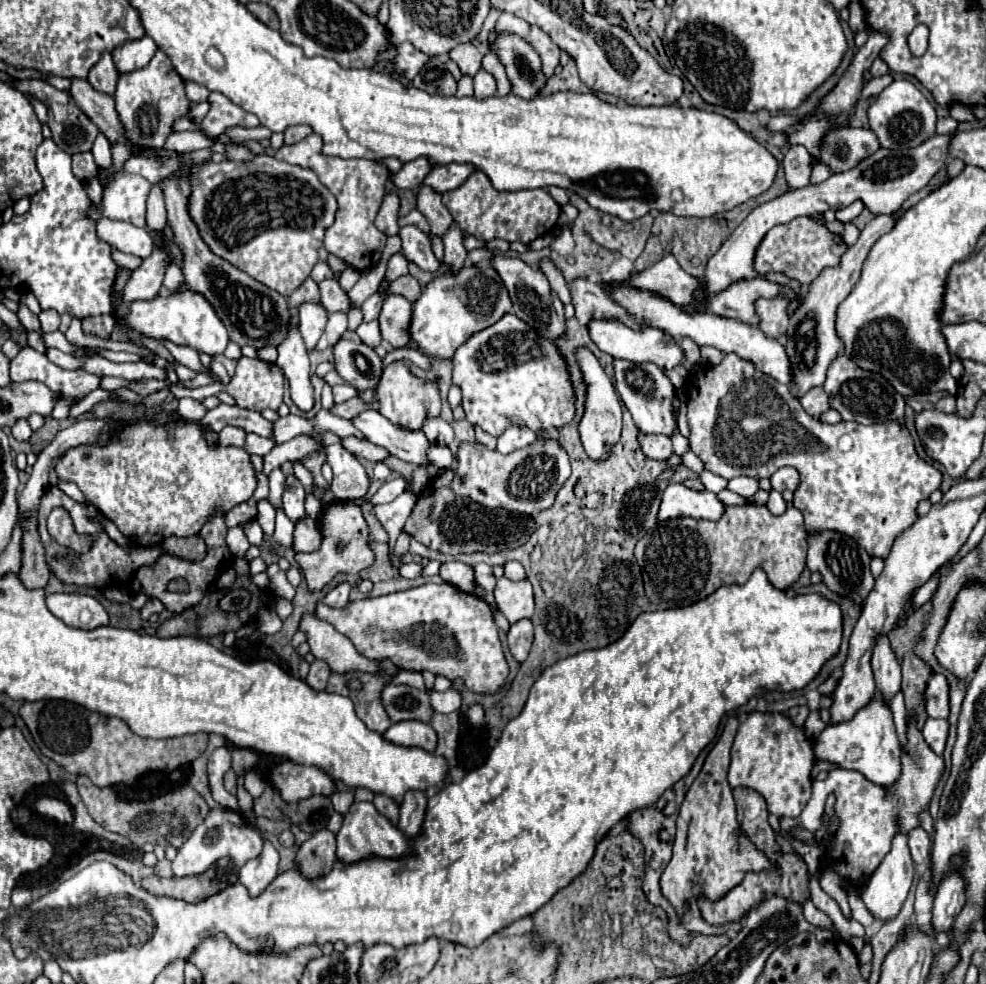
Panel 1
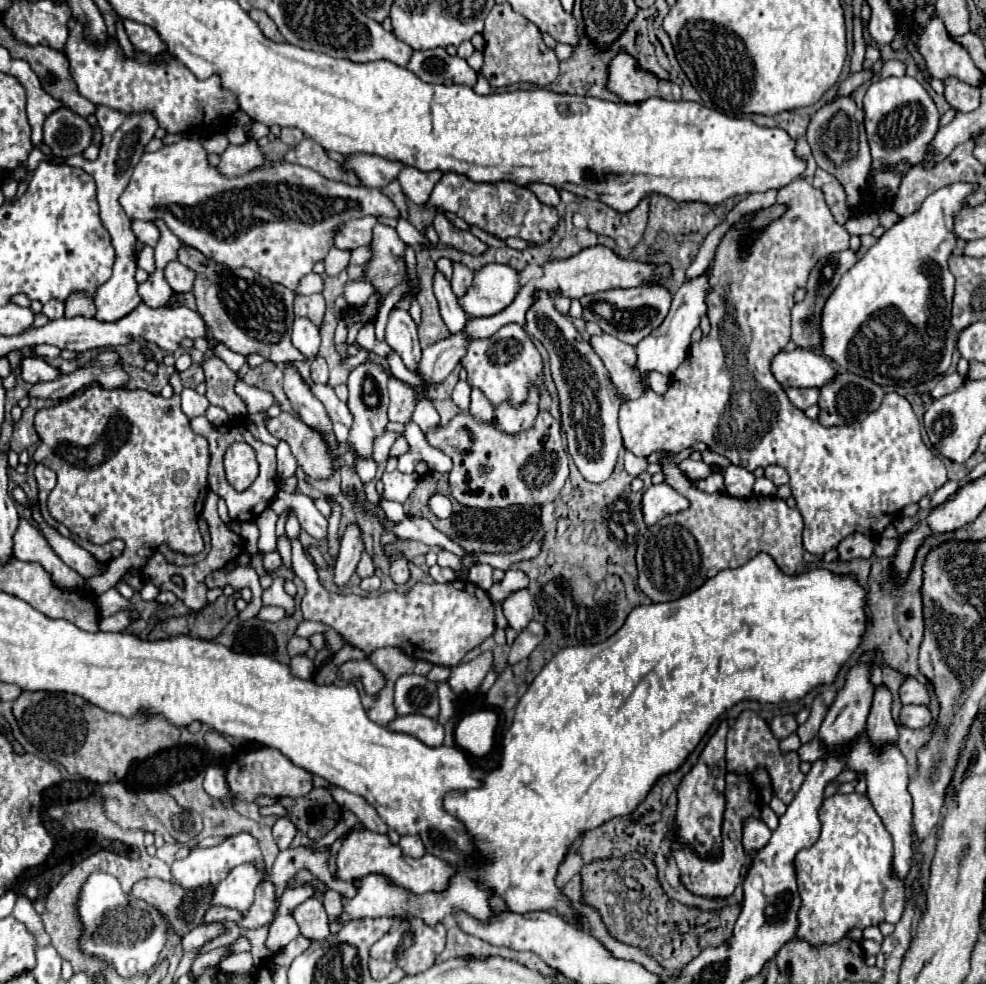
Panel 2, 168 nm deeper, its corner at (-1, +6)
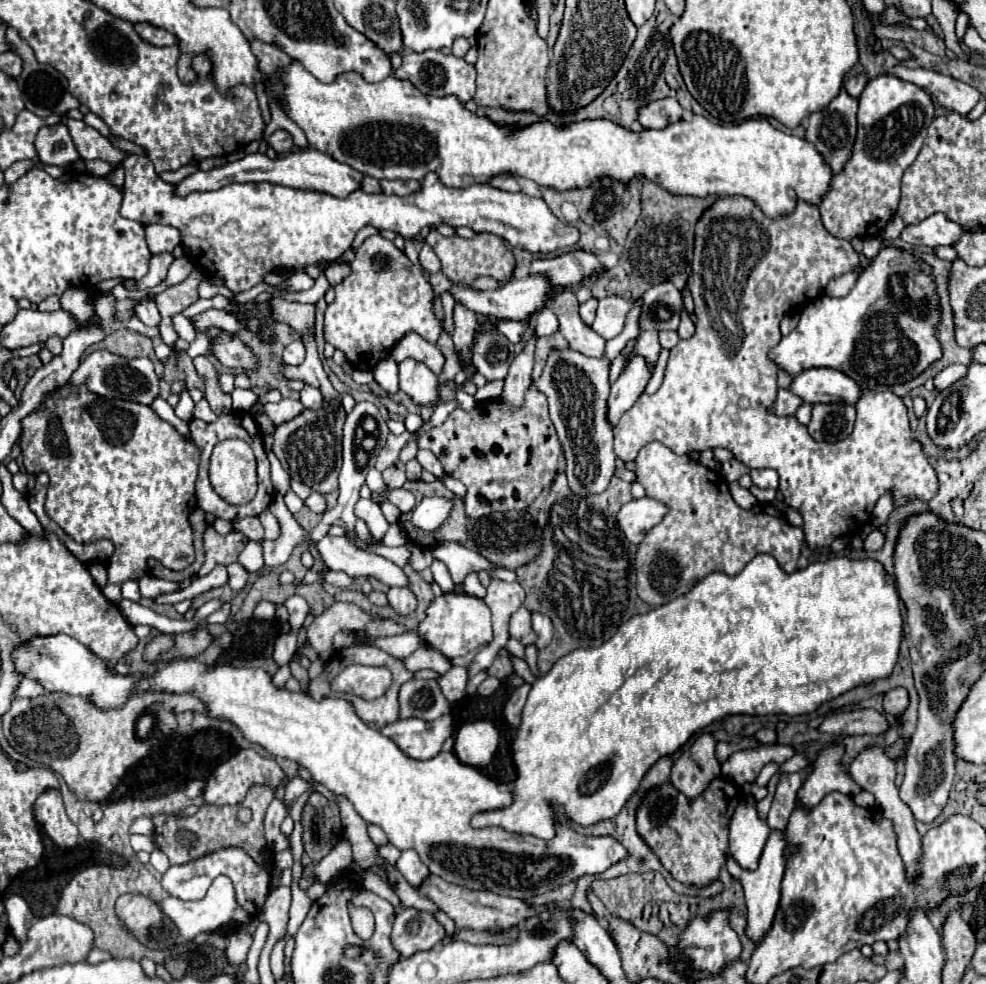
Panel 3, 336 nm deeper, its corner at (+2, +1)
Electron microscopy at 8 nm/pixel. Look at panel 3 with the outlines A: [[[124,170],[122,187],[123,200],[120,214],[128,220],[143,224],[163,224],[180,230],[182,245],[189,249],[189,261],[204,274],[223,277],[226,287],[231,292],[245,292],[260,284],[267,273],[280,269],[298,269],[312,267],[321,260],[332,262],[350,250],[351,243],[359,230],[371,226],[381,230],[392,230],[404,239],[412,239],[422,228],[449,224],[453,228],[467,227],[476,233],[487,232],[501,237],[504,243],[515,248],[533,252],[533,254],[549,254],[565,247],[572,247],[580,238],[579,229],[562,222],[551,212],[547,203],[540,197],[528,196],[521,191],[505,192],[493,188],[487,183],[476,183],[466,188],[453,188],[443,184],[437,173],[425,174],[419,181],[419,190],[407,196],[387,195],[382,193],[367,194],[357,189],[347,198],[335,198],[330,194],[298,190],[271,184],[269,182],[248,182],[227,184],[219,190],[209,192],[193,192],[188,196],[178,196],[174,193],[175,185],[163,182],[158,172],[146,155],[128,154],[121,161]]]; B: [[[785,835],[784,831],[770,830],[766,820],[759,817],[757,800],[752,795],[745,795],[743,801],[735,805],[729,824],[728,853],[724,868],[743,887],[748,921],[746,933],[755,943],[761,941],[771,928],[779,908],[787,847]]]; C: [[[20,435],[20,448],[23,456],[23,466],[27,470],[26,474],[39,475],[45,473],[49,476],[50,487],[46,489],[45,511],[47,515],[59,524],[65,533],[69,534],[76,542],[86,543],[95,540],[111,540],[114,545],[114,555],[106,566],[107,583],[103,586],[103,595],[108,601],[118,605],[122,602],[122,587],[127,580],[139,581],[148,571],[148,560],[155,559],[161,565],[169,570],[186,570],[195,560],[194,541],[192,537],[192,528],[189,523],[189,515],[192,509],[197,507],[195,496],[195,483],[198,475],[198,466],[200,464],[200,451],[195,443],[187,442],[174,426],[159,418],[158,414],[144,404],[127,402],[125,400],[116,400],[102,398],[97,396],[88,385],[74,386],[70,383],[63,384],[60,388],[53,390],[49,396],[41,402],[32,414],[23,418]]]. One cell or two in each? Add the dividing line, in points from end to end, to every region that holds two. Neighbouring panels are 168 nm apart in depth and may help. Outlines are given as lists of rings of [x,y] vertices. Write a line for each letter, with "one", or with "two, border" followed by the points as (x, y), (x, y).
A: one
B: two, border (772, 830), (767, 836), (759, 855), (758, 864), (753, 870), (744, 869), (728, 853)
C: one

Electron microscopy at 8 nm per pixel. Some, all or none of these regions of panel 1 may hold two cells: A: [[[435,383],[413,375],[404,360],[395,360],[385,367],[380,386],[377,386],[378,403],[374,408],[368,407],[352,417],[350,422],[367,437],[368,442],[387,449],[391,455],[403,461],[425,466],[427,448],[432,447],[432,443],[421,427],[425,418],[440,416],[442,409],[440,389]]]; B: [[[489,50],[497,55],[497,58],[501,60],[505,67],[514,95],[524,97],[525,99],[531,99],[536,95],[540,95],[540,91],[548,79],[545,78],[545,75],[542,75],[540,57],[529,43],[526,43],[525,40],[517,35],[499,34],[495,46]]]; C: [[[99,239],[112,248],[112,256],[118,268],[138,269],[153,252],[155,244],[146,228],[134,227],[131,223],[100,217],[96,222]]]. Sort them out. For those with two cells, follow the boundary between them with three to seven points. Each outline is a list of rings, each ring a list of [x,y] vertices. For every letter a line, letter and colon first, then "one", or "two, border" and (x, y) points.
A: two, border (373, 408), (392, 422), (412, 430), (420, 430)
B: one
C: two, border (112, 250), (117, 249), (143, 258)

